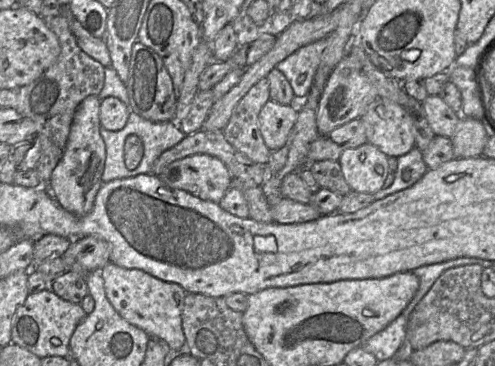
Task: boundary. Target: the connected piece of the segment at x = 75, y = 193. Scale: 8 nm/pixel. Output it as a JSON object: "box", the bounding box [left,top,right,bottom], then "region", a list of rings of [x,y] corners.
{"box":[48,95,106,216],"region":[[[96,95],[87,96],[77,107],[67,143],[57,166],[48,181],[48,190],[66,211],[84,216],[91,211],[95,197],[102,186],[106,149],[100,135],[99,110],[101,100]]]}

